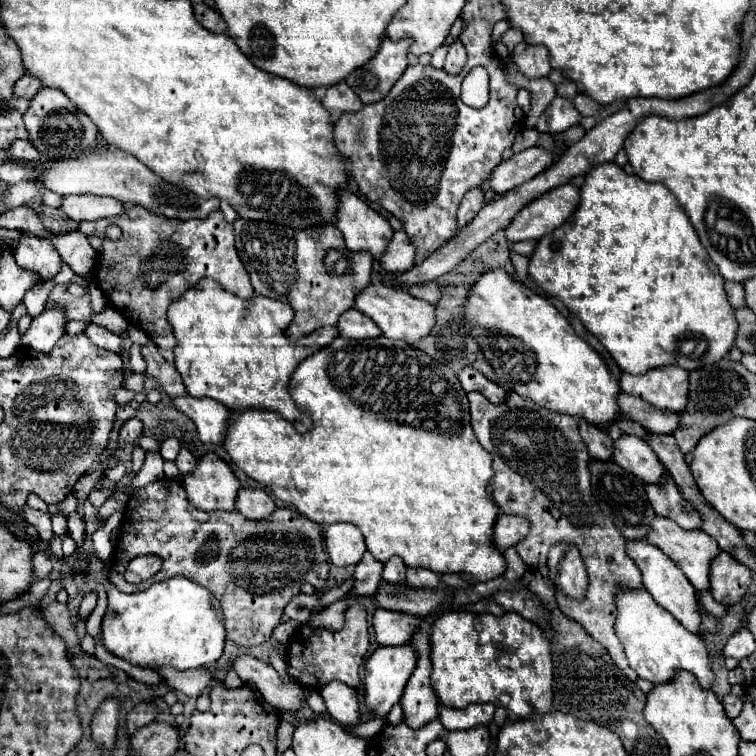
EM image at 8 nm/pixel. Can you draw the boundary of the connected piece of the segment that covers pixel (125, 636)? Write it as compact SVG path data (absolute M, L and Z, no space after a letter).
M174 576L164 582L156 582L148 590L138 594L122 594L110 582L108 588L110 594L108 594L108 608L102 620L102 634L104 634L104 646L116 656L138 666L174 666L178 670L208 666L222 656L226 642L224 620L218 616L212 604L214 596L204 586L182 576Z

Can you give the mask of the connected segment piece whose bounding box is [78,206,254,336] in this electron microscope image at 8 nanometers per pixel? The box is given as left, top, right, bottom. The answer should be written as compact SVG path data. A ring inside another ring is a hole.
M126 206L124 216L84 222L78 230L86 236L98 234L102 238L104 252L96 264L98 284L106 300L110 298L110 302L114 302L112 306L122 312L130 324L140 326L146 334L174 336L166 318L168 304L202 278L218 280L228 292L244 300L254 296L248 272L234 248L232 224L226 222L220 210L212 212L204 220L170 220L140 206ZM108 224L116 224L122 230L120 240L112 242L104 236Z

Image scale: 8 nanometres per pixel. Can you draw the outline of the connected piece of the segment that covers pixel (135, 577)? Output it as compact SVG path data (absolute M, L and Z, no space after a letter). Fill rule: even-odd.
M134 558L132 566L126 572L126 580L130 580L132 576L132 582L136 584L142 580L148 580L158 570L160 570L160 558Z

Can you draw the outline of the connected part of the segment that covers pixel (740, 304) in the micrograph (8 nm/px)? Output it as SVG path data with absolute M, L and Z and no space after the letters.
M726 282L726 294L728 294L728 300L730 300L732 308L744 308L746 306L746 302L744 302L744 286L742 284Z

